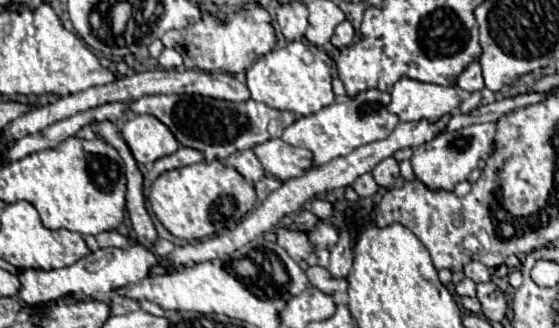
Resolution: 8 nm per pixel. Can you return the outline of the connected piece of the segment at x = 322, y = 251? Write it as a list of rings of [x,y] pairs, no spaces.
[[[317,221],[317,225],[307,235],[309,235],[309,241],[315,245],[315,251],[311,253],[307,263],[329,267],[329,251],[339,239],[339,227],[327,221]]]

